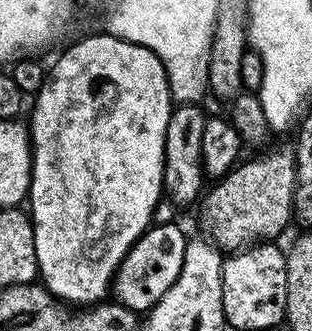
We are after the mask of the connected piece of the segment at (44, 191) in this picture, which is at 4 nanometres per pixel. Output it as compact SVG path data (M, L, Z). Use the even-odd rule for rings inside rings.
M99 31L74 41L58 57L58 62L47 72L44 87L33 98L29 110L30 143L30 191L28 194L28 216L34 222L34 242L36 243L36 259L41 284L54 297L74 307L97 305L111 292L114 272L120 267L124 255L131 249L143 233L151 228L155 220L154 212L158 209L158 200L164 197L162 176L164 175L164 143L168 131L168 119L172 108L172 98L168 87L168 75L164 63L148 47L140 47L136 43L128 43L116 35Z

